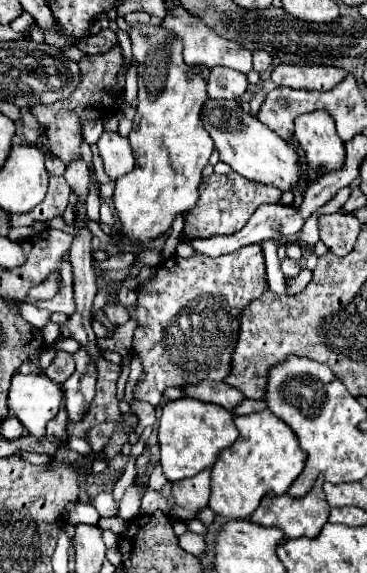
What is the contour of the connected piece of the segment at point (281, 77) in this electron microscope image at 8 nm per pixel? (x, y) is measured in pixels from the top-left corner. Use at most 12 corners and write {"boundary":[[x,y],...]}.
{"boundary":[[341,67],[273,69],[273,83],[291,89],[331,91],[347,71]]}

